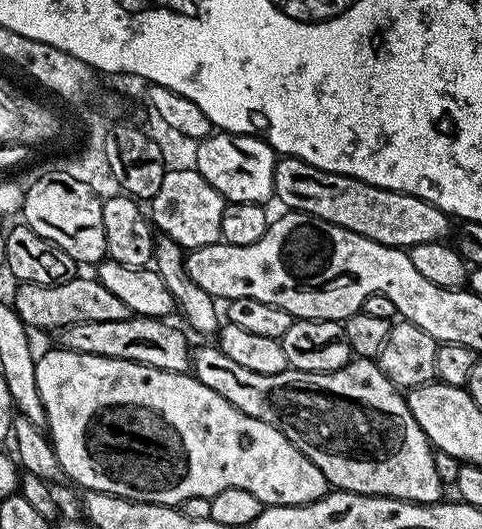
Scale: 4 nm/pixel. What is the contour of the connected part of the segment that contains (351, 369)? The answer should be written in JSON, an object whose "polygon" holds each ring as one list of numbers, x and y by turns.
{"polygon":[[213,344,192,350,191,373,203,387,211,387,215,395,223,395,227,403,239,407,243,415,251,415,251,419,259,419,279,430,299,452,315,463,315,467,319,467,319,471,323,471,334,490,415,503,435,503,444,496,445,487,433,459,435,450,427,435,423,435,423,427,415,423,415,415,411,415,411,407,405,402,405,393,383,375,376,360,357,357,334,373,308,373,290,367,275,375,259,375,259,371,239,367,239,363,231,360,231,355,223,355,223,351]]}

